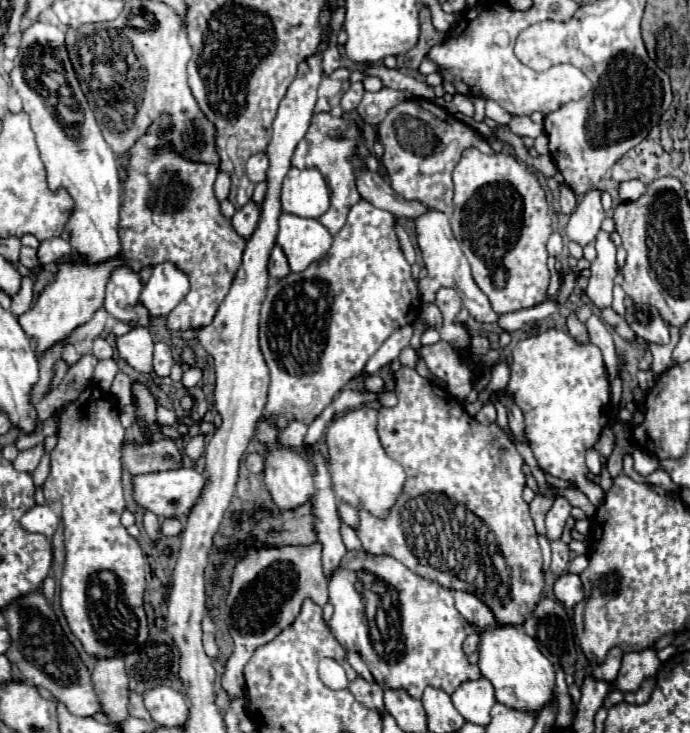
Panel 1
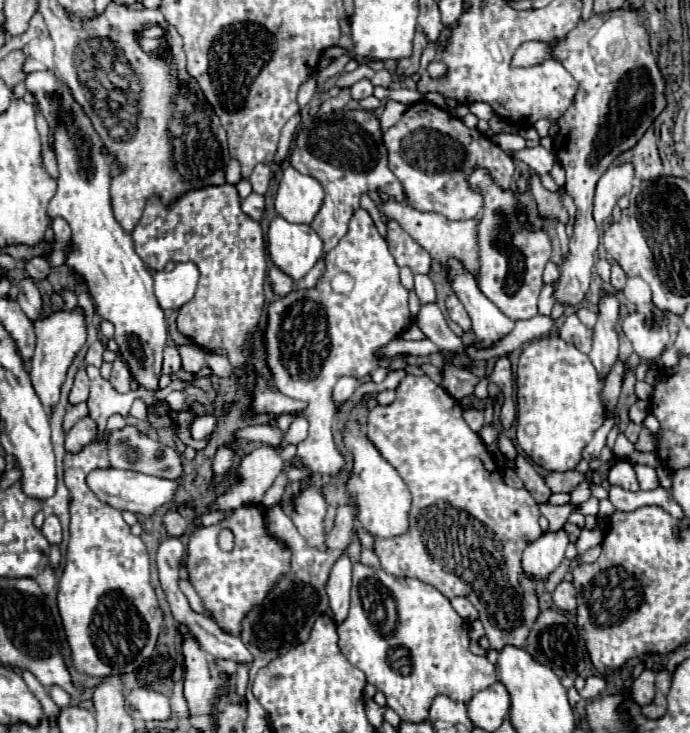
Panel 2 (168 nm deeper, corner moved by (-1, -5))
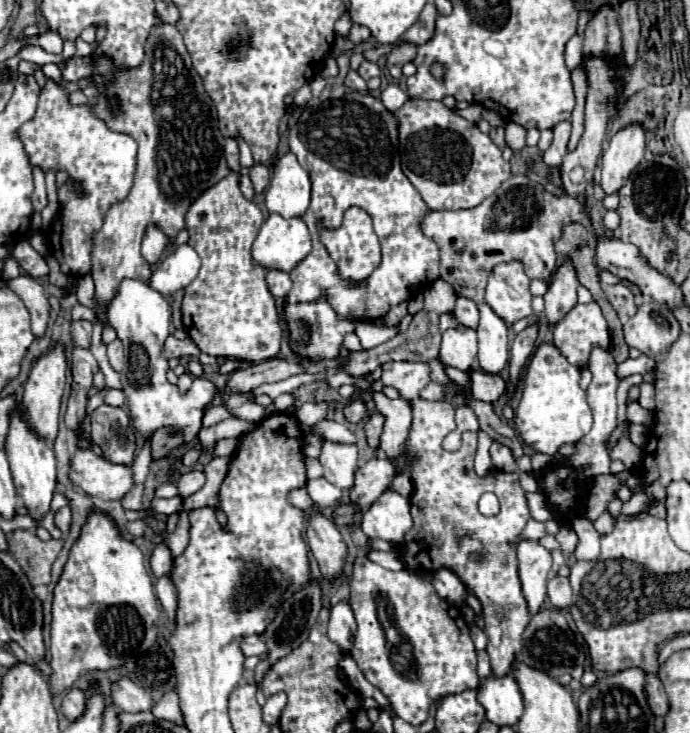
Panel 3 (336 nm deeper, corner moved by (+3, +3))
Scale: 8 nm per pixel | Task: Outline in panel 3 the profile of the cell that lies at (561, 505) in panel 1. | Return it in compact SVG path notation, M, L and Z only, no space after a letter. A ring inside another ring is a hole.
M524 539L518 545L518 575L528 609L534 615L546 597L546 579L552 567L550 551L536 539Z

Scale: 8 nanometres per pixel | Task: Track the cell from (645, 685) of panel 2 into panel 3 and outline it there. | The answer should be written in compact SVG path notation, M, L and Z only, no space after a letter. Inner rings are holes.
M646 673L644 691L646 691L648 705L650 705L652 713L654 713L654 715L666 715L666 711L668 711L668 699L666 699L662 681L658 679L656 673Z

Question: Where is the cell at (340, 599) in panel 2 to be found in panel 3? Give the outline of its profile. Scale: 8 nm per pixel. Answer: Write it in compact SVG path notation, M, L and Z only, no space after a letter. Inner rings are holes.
M340 601L330 609L330 621L328 621L328 637L338 643L344 651L350 651L352 647L352 633L356 629L356 621L350 609L348 601Z

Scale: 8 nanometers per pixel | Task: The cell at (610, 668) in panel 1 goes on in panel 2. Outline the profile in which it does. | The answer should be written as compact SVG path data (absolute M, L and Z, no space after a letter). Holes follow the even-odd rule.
M588 677L586 679L586 687L580 691L580 695L584 697L584 699L594 699L594 697L598 697L600 695L600 691L604 689L604 679L602 677Z

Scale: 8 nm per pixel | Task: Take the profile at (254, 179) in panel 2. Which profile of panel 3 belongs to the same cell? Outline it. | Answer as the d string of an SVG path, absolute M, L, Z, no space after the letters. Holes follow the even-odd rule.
M254 165L250 169L250 179L252 179L252 185L254 185L254 191L256 193L262 193L264 187L268 185L270 181L270 171L266 165Z

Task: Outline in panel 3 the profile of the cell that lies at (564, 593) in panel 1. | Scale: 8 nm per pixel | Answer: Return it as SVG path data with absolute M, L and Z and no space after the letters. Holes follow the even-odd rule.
M552 577L548 581L548 597L552 601L554 607L558 609L568 609L572 605L572 589L570 589L570 583L566 577Z

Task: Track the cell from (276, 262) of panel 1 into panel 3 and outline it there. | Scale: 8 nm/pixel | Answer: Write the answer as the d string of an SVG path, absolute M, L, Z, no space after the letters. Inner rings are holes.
M268 269L266 273L266 283L268 283L268 289L274 297L278 299L284 299L292 287L292 279L288 273L284 271L278 271L278 269Z

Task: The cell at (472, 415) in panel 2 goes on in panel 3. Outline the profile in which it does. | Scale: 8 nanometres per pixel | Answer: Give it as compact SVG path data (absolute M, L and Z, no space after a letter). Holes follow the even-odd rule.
M460 405L456 409L456 425L458 431L478 431L478 417L472 413L470 405Z

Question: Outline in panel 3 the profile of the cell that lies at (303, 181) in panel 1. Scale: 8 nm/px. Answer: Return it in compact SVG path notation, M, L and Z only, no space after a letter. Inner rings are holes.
M286 153L274 165L274 175L266 189L266 207L282 217L302 217L310 205L310 177L296 161L294 153Z

